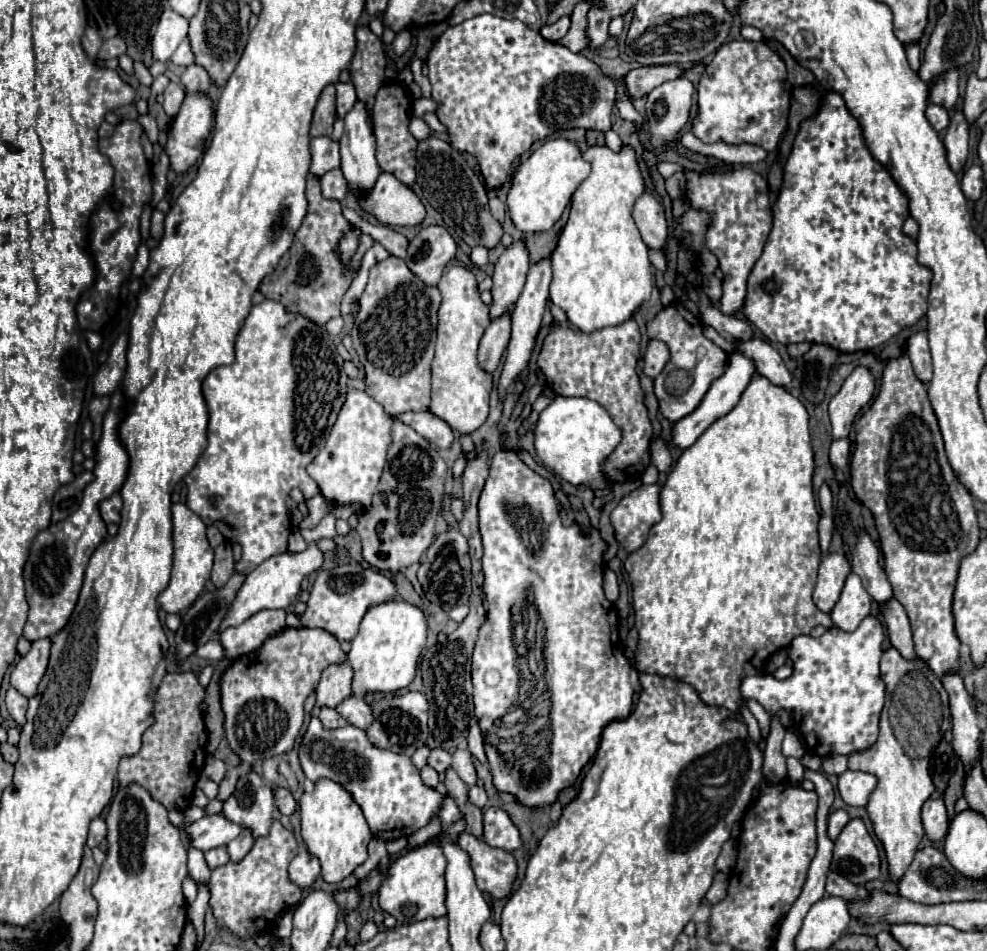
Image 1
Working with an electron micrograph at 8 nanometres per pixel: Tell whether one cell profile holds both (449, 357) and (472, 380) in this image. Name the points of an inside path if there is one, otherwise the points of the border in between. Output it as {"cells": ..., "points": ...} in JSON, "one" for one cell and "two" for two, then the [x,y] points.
{"cells":"one","points":[[472,388]]}

